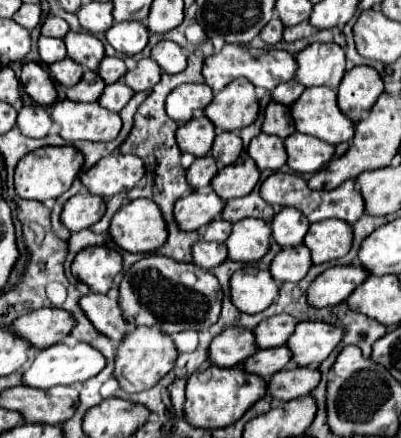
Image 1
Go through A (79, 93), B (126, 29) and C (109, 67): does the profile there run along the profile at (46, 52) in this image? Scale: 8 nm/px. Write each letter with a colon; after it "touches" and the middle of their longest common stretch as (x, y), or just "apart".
A: apart
B: apart
C: apart

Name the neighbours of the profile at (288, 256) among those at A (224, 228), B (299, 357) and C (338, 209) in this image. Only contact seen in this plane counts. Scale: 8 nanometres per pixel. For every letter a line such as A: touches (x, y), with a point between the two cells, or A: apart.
A: apart
B: apart
C: apart

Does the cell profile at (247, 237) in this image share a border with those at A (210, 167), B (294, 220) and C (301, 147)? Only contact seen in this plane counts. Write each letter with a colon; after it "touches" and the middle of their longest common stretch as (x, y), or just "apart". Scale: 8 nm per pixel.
A: apart
B: touches (270, 232)
C: apart

